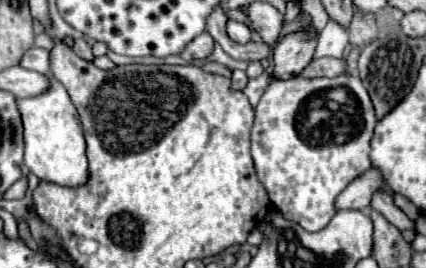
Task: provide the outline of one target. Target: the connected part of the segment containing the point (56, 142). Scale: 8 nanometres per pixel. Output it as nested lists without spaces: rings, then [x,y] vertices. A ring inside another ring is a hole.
[[[51,77],[47,93],[21,99],[19,111],[25,127],[25,165],[41,181],[57,183],[63,187],[79,187],[89,181],[89,165],[85,155],[85,137],[79,113],[67,95],[67,89]]]

